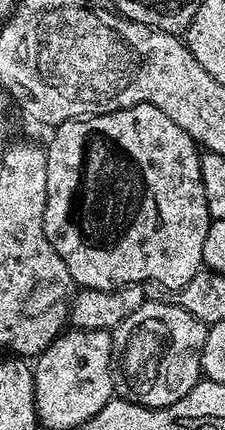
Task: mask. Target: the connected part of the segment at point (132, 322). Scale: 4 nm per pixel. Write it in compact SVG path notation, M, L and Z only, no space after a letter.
M148 300L142 306L138 306L138 310L134 310L134 314L130 314L130 318L126 318L122 322L118 322L118 326L111 329L112 334L112 387L115 395L122 400L129 400L138 406L150 406L151 408L161 408L162 406L170 406L174 402L178 402L178 398L186 398L186 394L190 394L190 390L194 390L194 386L202 378L202 369L200 359L202 358L202 350L206 342L206 334L209 325L202 323L198 318L194 318L194 314L186 314L186 310L182 310L176 304L167 304L161 300Z

